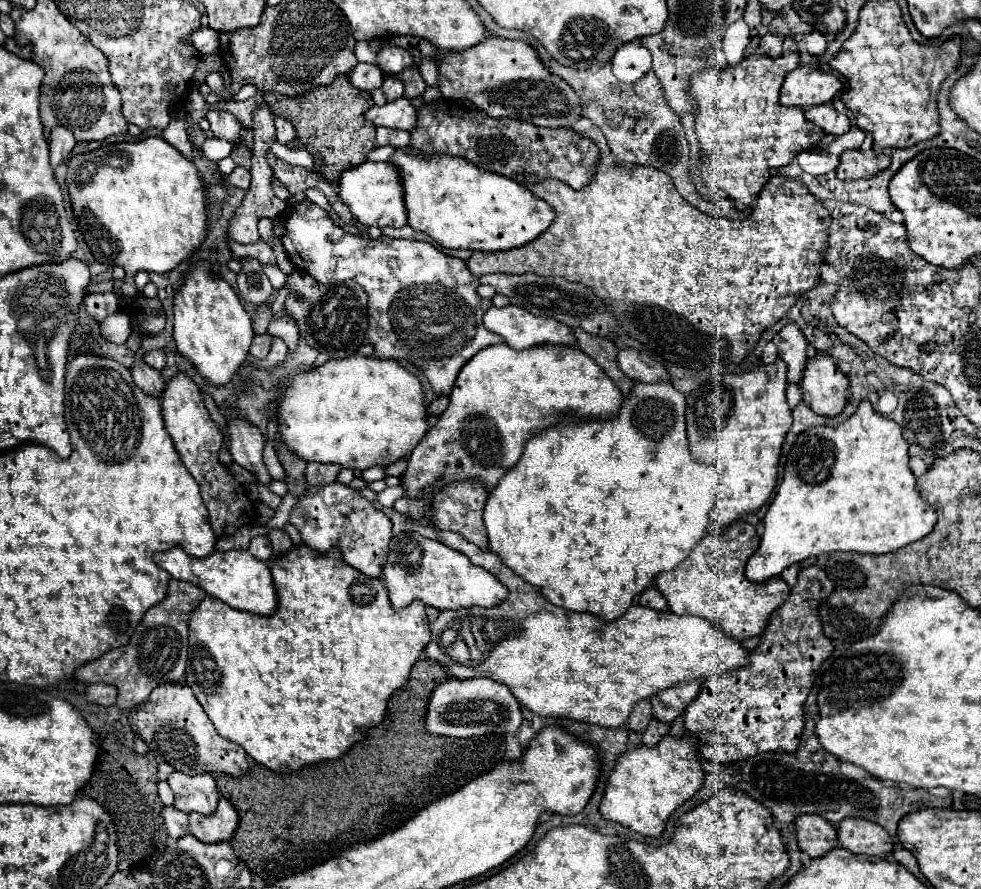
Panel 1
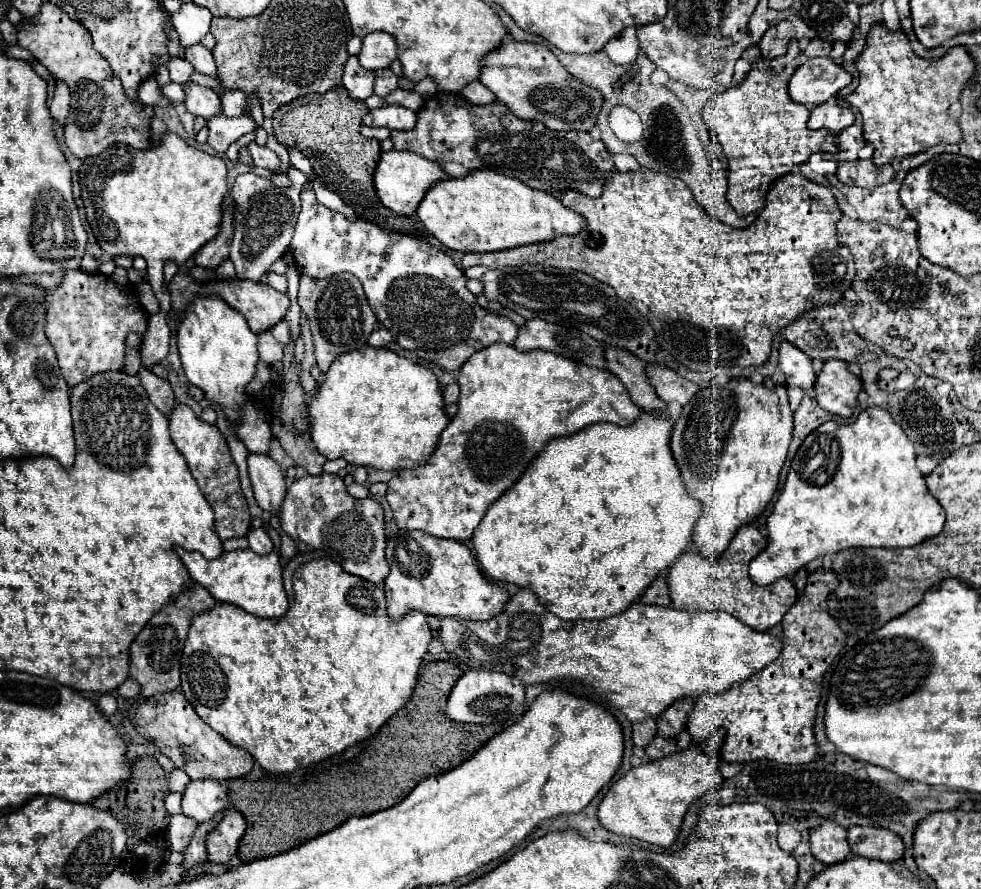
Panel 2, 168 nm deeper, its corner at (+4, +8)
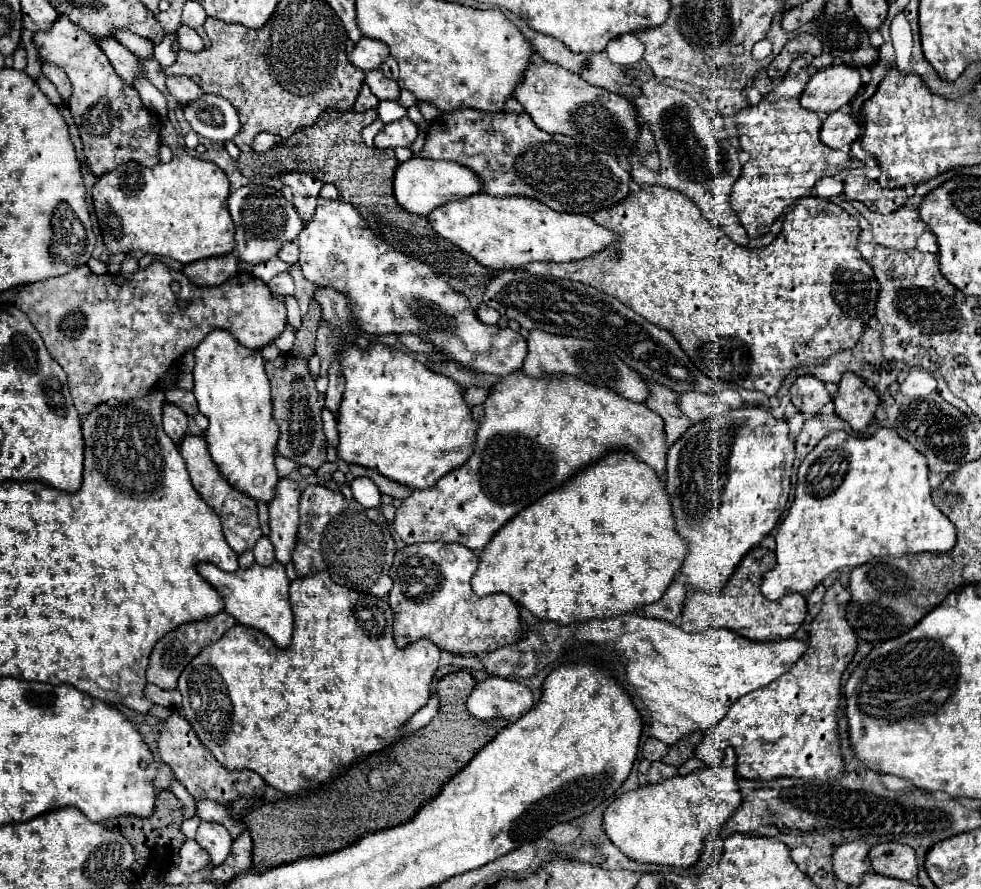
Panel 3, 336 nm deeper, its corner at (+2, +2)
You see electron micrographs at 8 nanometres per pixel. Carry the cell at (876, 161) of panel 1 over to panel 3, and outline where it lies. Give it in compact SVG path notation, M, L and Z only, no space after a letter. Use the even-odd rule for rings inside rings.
M866 178L844 182L844 196L848 200L860 200L862 204L866 204L870 210L876 212L892 212L908 200L904 188L886 190L876 180Z

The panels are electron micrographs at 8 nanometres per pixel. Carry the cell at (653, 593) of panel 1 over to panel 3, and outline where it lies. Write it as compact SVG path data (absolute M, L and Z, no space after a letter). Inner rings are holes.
M674 580L668 586L666 594L658 602L652 602L652 604L644 606L644 614L650 616L650 618L660 618L660 620L674 622L680 616L680 612L682 612L684 598L686 598L684 584L680 584L678 580Z

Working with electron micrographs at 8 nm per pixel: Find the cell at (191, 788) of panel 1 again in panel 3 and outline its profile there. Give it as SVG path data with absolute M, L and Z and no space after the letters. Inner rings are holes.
M200 822L196 832L196 842L210 852L212 864L222 864L230 852L232 836L218 822Z

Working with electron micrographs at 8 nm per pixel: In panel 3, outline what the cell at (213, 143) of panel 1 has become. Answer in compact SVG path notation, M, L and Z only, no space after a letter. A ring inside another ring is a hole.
M202 96L198 102L184 106L184 116L200 138L208 138L212 142L234 140L240 132L238 114L222 96Z

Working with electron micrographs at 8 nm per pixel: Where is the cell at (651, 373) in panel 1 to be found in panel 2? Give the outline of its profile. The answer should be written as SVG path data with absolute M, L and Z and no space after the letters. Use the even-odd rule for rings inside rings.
M648 364L648 376L650 376L650 382L656 388L658 396L668 404L678 402L680 406L686 406L700 390L698 384L678 376L674 370L668 370L664 366Z

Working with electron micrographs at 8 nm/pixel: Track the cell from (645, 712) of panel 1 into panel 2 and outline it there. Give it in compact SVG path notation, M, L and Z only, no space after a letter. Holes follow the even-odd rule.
M648 718L646 722L634 724L634 744L638 748L646 748L652 742L652 738L656 736L656 732L658 732L656 720L652 720L652 718Z

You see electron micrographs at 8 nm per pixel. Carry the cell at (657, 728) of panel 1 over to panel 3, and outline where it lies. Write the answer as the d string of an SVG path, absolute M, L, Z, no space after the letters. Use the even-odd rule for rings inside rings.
M652 762L650 770L648 770L648 782L654 784L654 782L658 782L658 780L662 780L662 778L672 778L672 776L676 776L676 772L678 772L678 770L676 770L674 766L670 766L670 764Z

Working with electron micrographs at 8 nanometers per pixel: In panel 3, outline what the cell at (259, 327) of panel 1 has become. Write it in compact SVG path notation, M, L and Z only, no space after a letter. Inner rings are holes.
M152 262L144 270L138 268L130 278L124 278L122 274L98 276L90 272L88 266L78 266L64 276L22 286L14 300L14 306L16 304L36 326L52 358L68 374L72 400L82 416L90 414L94 406L106 400L130 400L148 392L168 370L172 370L174 364L176 368L180 366L180 358L186 350L192 350L204 340L206 332L214 328L232 332L240 344L252 350L260 350L270 344L286 328L284 302L274 296L262 280L242 272L240 278L234 276L220 286L202 288L190 282L184 272L170 270L162 262ZM174 282L178 282L176 292L172 288Z

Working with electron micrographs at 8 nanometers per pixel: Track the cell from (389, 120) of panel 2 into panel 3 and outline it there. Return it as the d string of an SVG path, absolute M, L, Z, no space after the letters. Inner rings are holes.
M404 116L400 120L388 122L384 124L384 128L374 136L374 146L376 148L398 148L398 146L406 146L410 148L410 144L416 140L416 124Z

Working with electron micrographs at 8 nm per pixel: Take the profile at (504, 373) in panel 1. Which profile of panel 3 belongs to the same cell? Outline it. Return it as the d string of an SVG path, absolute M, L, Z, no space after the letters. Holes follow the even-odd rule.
M524 370L502 376L482 404L484 416L478 420L478 430L470 458L456 470L450 470L434 486L414 490L394 514L394 530L404 544L418 542L456 542L474 552L480 552L492 534L502 528L518 510L526 508L542 494L558 488L582 466L598 460L612 448L628 448L634 456L652 466L658 476L666 472L666 436L664 422L646 404L626 400L610 388L578 382L570 374L554 374L550 378L534 378Z

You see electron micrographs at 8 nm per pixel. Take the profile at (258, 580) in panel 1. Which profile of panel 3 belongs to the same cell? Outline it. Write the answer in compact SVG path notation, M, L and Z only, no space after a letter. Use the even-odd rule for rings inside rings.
M200 562L200 564L196 564L196 570L208 584L212 584L218 590L218 594L224 602L224 610L230 616L234 616L240 624L262 630L276 642L278 648L286 648L290 644L292 630L294 630L294 616L292 616L290 602L288 602L290 580L288 580L282 564L274 562L270 566L260 566L254 562L246 570L238 568L236 572L228 574L210 562Z

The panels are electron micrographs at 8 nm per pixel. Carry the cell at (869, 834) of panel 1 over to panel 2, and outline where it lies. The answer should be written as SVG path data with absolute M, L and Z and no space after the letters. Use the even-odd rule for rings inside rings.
M848 828L848 842L856 856L882 860L882 862L898 862L904 856L904 842L898 834L886 828Z

